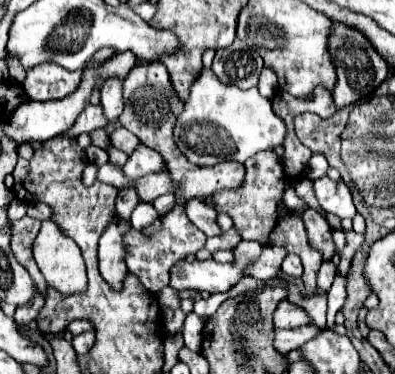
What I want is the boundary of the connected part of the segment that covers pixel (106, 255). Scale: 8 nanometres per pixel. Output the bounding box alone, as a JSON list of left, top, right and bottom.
[98,218,130,290]

